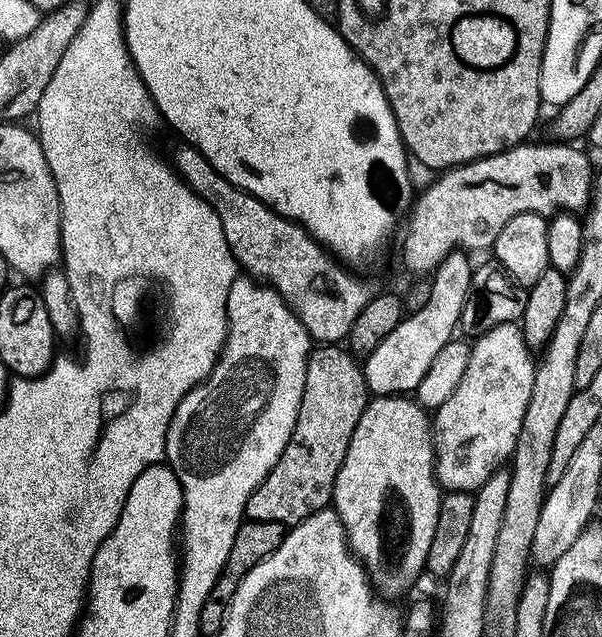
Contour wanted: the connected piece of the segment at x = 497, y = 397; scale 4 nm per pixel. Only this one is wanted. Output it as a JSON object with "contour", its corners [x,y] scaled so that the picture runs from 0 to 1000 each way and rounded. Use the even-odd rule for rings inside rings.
{"contour":[[[857,505],[832,507],[812,520],[794,524],[781,537],[777,575],[771,592],[739,633],[719,648],[719,697],[723,700],[723,754],[736,771],[756,777],[782,777],[797,768],[837,727],[847,725],[855,710],[855,697],[865,683],[872,658],[872,639],[879,639],[879,620],[885,620],[885,595],[890,568],[882,567],[875,535],[869,531]]]}

